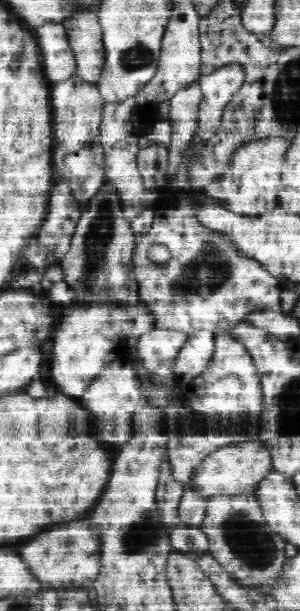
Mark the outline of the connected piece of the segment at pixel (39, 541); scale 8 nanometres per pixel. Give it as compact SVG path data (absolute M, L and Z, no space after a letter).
M87 523L57 525L47 533L37 535L19 549L19 557L27 563L31 575L46 589L57 587L93 587L93 579L99 573L100 543L97 533Z

